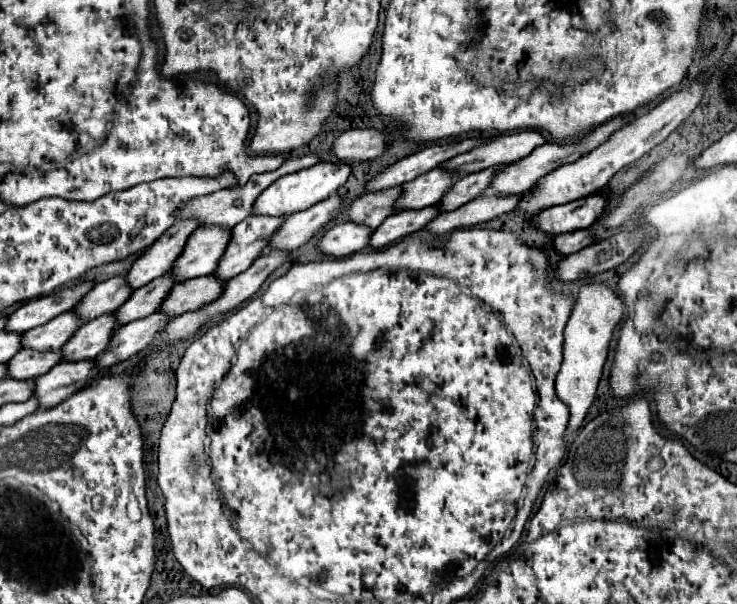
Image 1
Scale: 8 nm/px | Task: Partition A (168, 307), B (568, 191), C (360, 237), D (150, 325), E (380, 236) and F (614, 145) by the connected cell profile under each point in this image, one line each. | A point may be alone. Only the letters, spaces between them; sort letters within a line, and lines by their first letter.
A
B F
C
D
E

